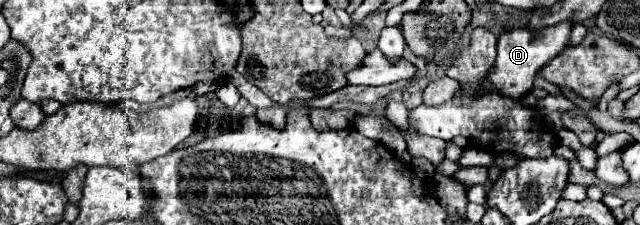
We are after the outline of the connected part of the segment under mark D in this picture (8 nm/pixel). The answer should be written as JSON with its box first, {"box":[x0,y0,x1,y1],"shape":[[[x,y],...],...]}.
{"box":[487,21,571,99],"shape":[[[567,21],[559,25],[551,25],[539,33],[531,33],[527,29],[513,29],[513,31],[501,33],[497,43],[497,63],[495,63],[495,69],[487,75],[487,81],[507,97],[513,97],[513,99],[523,97],[533,89],[535,73],[541,69],[541,65],[547,65],[547,61],[551,61],[567,47],[569,35],[571,35],[571,23]]]}

